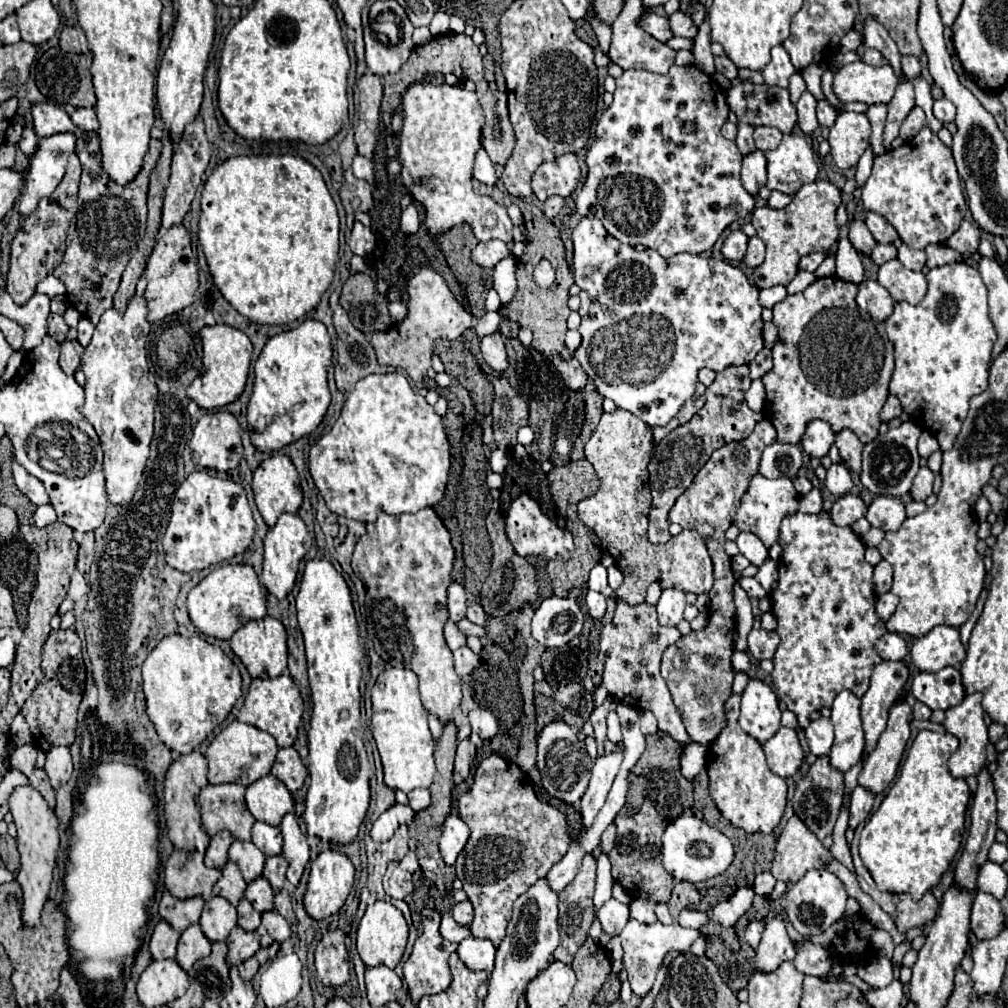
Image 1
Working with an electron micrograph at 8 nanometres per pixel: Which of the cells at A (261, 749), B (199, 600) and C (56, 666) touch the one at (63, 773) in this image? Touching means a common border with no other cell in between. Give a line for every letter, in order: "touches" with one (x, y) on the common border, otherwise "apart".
A: apart
B: apart
C: touches (56, 745)

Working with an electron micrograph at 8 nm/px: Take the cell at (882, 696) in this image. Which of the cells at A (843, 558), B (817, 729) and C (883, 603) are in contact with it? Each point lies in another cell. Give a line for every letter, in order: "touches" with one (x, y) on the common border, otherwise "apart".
A: touches (869, 679)
B: apart
C: apart

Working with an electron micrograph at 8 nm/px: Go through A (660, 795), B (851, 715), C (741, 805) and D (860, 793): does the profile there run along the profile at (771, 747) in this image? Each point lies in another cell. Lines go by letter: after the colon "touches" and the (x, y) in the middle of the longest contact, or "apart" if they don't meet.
A: apart
B: apart
C: touches (769, 766)
D: apart

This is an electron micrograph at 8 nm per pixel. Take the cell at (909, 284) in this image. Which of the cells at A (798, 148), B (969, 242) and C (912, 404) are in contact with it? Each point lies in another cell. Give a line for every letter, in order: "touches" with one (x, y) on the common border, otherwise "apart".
A: apart
B: apart
C: touches (921, 300)

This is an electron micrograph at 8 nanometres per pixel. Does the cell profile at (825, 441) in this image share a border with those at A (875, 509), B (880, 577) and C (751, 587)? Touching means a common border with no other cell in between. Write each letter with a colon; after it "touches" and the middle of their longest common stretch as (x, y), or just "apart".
A: apart
B: apart
C: apart

